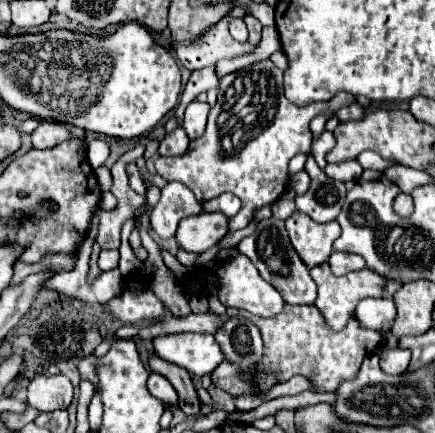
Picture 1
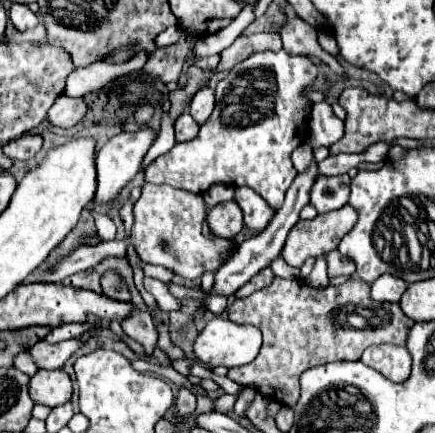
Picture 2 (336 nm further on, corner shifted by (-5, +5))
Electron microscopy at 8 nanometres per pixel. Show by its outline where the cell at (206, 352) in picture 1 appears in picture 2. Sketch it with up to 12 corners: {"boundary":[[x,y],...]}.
{"boundary":[[215,317],[193,343],[211,367],[251,363],[261,331]]}

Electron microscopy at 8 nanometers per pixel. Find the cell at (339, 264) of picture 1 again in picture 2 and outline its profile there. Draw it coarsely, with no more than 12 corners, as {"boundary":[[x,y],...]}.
{"boundary":[[339,251],[325,255],[329,277],[349,277],[355,263]]}

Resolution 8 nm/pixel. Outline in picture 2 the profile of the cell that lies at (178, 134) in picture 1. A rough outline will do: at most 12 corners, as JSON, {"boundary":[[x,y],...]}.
{"boundary":[[189,113],[175,121],[175,139],[191,141],[199,133],[199,125]]}

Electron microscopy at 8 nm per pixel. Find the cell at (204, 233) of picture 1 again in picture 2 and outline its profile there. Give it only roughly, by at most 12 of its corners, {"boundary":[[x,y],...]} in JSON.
{"boundary":[[235,201],[207,213],[213,235],[231,241],[243,229],[243,211]]}

